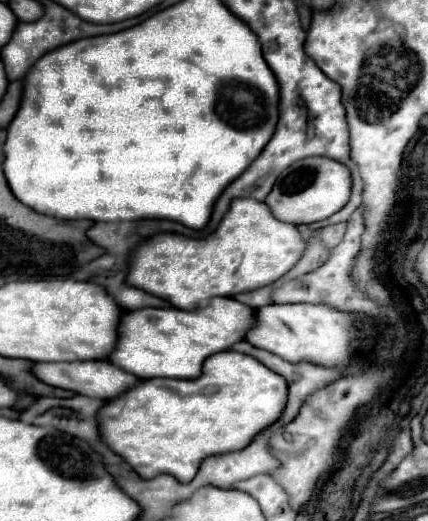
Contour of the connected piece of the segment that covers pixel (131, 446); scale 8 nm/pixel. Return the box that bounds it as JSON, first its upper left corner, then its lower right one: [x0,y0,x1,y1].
[97,350,285,482]

